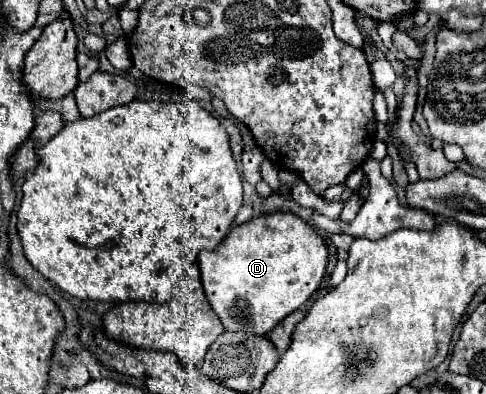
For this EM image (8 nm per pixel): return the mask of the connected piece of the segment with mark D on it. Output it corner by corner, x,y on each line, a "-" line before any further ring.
262,213
232,227
216,251
200,253
198,263
206,297
226,331
266,335
284,317
302,309
318,289
326,271
326,243
294,213

